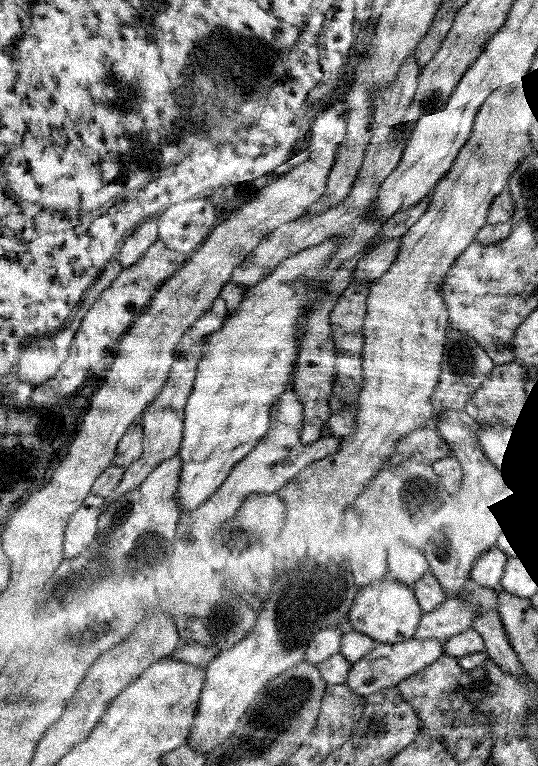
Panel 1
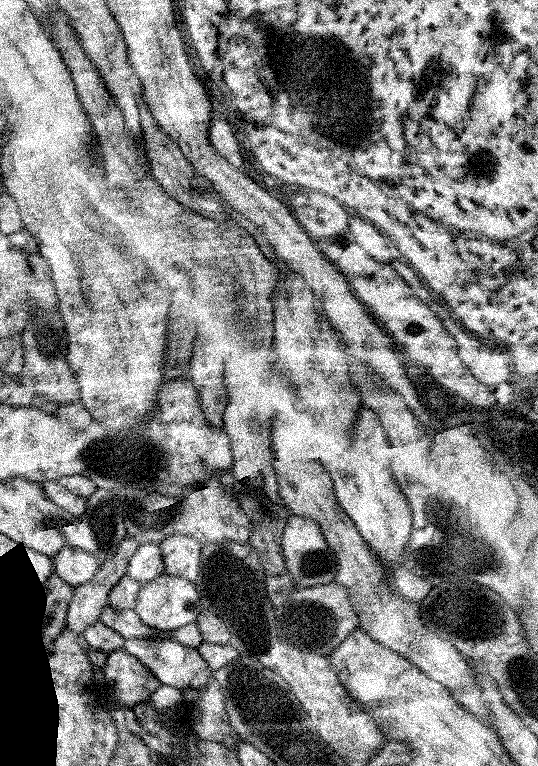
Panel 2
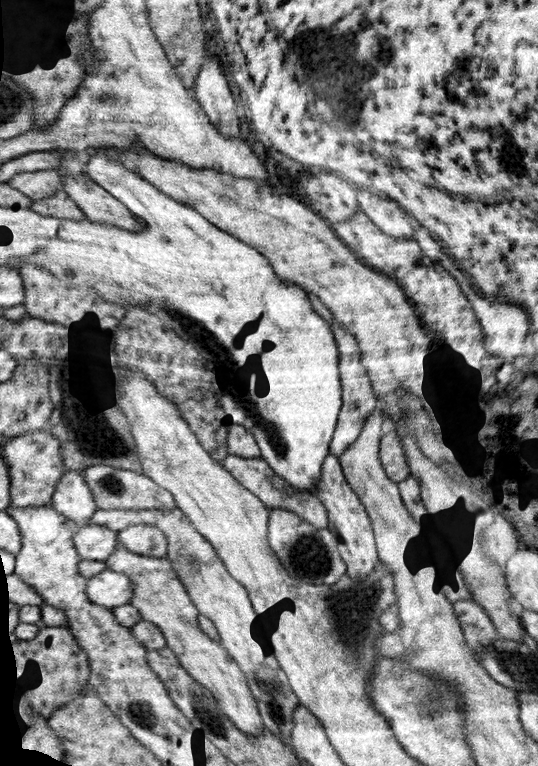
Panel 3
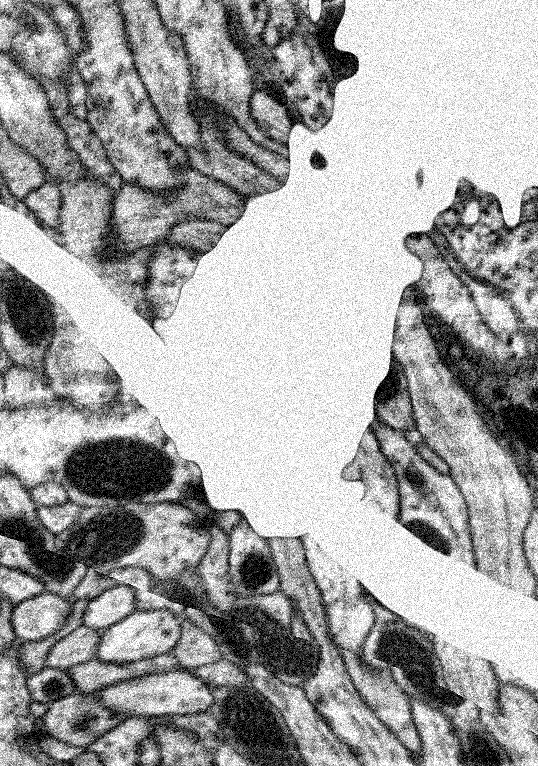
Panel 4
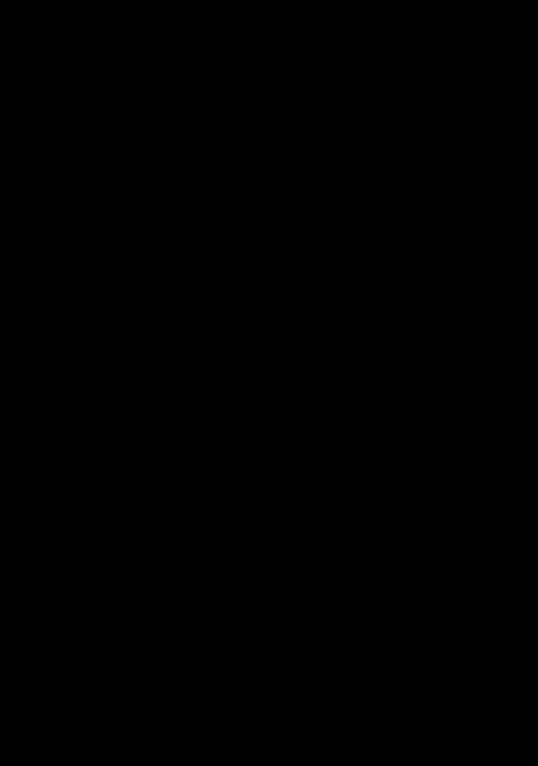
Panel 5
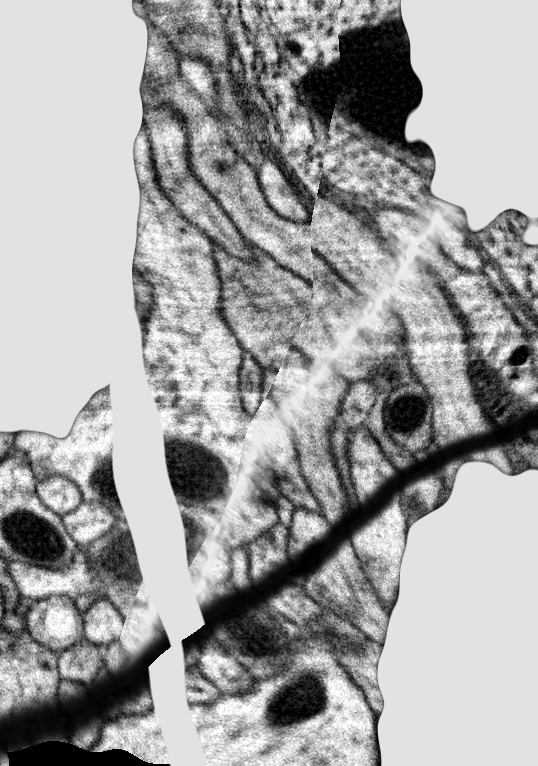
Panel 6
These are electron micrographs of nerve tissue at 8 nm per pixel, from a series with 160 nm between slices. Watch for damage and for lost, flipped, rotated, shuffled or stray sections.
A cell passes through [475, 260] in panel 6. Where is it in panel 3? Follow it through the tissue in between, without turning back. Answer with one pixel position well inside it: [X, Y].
[386, 214]

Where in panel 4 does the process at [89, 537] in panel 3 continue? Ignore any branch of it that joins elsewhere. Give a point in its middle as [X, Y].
[111, 606]

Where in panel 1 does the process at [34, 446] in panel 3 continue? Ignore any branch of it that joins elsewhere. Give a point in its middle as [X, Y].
[457, 429]

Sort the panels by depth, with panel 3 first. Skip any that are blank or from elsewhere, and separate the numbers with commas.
3, 1, 2, 4, 6

